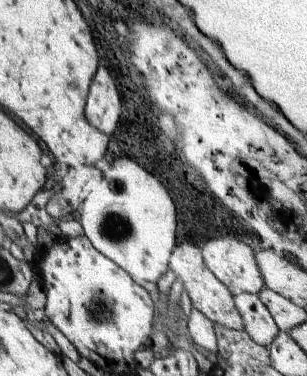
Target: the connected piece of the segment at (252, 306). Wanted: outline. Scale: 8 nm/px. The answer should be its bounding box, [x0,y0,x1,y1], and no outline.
[233,293,279,348]

